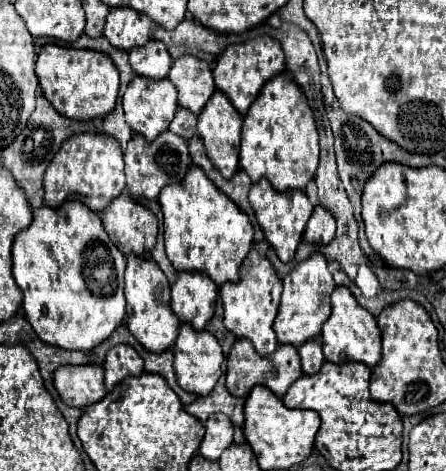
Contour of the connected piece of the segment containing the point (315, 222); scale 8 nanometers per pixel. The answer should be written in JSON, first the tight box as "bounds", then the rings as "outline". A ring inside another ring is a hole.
{"bounds":[303,205,335,243],"outline":[[[317,205],[305,227],[303,239],[307,243],[331,243],[333,237],[335,237],[335,217],[325,207]]]}

